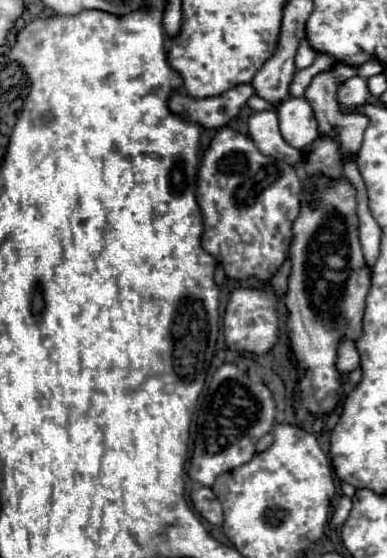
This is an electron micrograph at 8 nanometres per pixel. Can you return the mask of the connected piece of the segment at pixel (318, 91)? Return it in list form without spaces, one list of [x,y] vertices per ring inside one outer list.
[[[337,63],[331,71],[313,77],[311,85],[305,89],[305,99],[307,99],[309,105],[313,107],[315,117],[317,117],[317,123],[319,123],[319,133],[321,133],[323,137],[337,139],[337,143],[339,143],[339,153],[347,155],[349,161],[355,161],[355,159],[357,159],[357,153],[359,153],[359,147],[361,147],[361,141],[363,141],[363,131],[365,131],[365,127],[367,127],[367,123],[369,123],[365,115],[341,111],[339,101],[337,101],[337,87],[339,87],[339,83],[343,83],[345,79],[355,77],[355,75],[357,75],[357,69],[355,69],[355,67]]]

